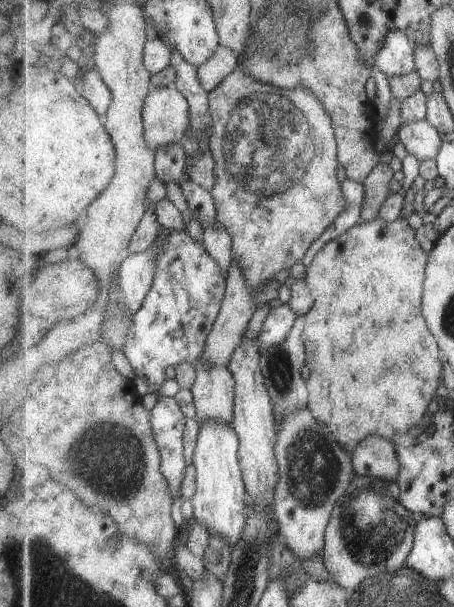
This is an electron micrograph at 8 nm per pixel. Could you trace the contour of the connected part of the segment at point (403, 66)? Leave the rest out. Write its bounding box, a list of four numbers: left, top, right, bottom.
[376,30,417,78]

